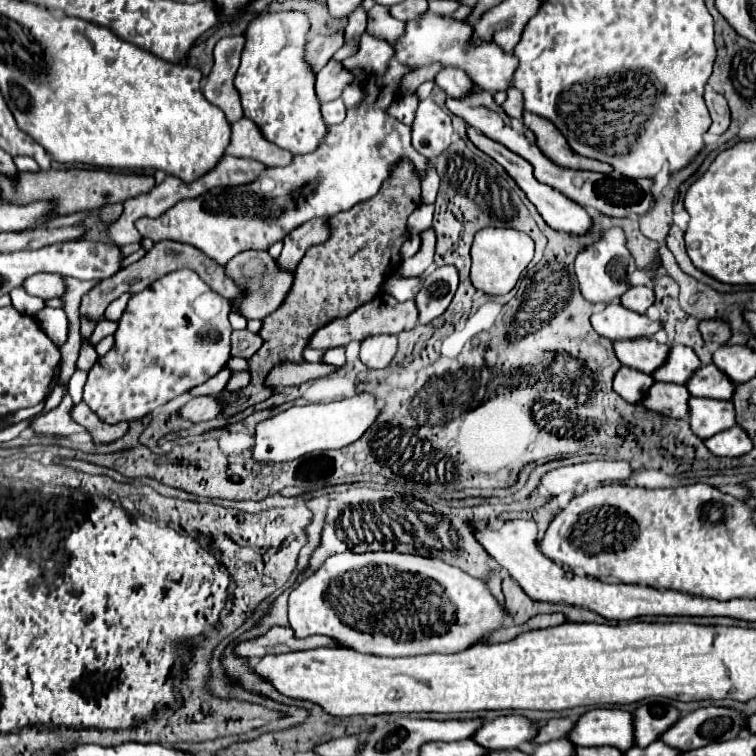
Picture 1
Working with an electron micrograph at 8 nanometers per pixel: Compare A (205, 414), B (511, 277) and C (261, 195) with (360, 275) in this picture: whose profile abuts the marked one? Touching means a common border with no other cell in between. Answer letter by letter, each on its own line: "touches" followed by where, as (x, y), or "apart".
A: touches (221, 403)
B: apart
C: touches (380, 186)

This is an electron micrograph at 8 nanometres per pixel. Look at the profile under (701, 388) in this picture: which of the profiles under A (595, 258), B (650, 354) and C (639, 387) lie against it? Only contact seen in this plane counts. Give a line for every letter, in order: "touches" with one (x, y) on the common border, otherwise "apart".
A: apart
B: apart
C: apart

